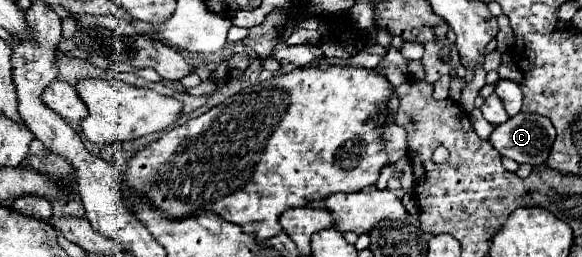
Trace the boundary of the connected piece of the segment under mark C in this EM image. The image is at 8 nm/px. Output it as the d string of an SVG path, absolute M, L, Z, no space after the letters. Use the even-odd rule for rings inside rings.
M518 113L506 123L496 125L490 135L490 145L516 163L542 165L548 159L556 137L552 121L538 113Z

